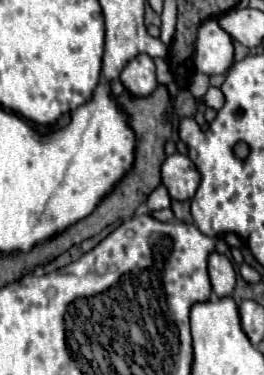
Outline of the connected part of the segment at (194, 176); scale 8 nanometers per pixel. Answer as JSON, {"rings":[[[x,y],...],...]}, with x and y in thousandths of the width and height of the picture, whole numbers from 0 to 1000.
{"rings":[[[655,411],[617,432],[610,448],[617,496],[640,507],[655,533],[716,533],[739,523],[761,485],[761,464],[716,416]]]}

